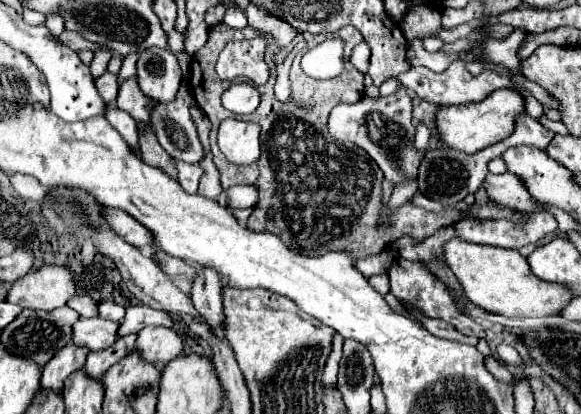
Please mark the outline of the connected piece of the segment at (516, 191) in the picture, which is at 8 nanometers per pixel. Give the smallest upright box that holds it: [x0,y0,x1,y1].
[482,172,543,212]

